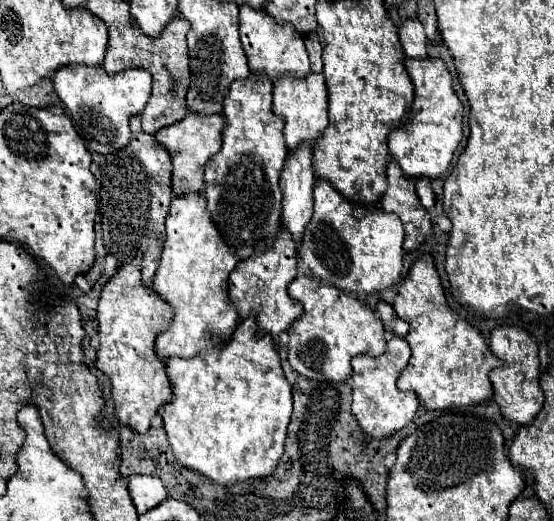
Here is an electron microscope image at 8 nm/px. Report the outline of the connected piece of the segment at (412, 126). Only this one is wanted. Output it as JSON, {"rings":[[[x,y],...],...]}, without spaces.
{"rings":[[[405,58],[415,86],[411,118],[389,134],[389,154],[409,178],[439,178],[451,164],[463,136],[463,104],[453,90],[453,78],[441,58]]]}

